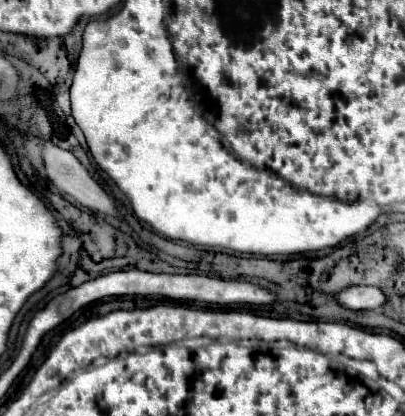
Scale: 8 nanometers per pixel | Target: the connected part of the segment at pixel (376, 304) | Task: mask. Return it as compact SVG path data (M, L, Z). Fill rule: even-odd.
M351 285L343 291L339 291L335 295L337 303L353 309L353 311L361 311L361 309L379 309L383 307L385 295L381 293L381 289L377 287L365 287L365 285Z

